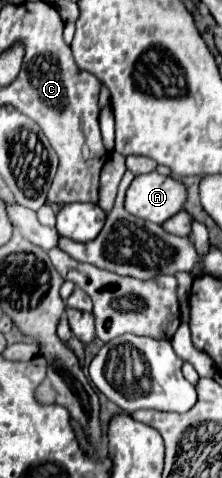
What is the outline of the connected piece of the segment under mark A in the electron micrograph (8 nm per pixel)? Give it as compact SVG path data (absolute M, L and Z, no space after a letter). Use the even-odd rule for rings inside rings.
M158 172L136 176L126 192L126 208L142 220L164 224L186 204L186 184Z

